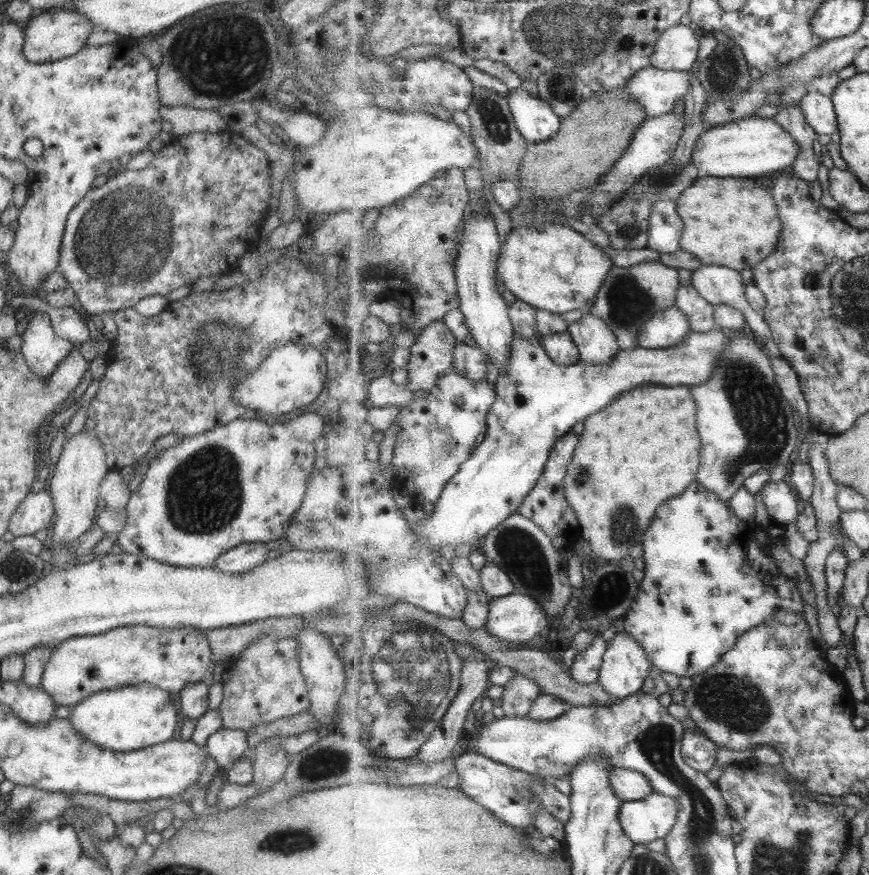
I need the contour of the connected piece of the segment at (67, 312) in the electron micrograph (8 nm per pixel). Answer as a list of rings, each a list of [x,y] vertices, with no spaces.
[[[39,294],[38,298],[31,298],[31,311],[43,311],[50,318],[50,325],[53,332],[59,338],[68,340],[69,342],[79,344],[85,342],[89,338],[89,330],[85,326],[83,315],[75,312],[72,307],[53,308],[50,307]]]

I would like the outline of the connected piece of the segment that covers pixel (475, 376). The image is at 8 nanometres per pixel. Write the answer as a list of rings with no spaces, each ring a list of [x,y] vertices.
[[[463,342],[456,344],[454,354],[454,368],[465,378],[480,381],[487,376],[486,352],[479,346],[468,346]]]

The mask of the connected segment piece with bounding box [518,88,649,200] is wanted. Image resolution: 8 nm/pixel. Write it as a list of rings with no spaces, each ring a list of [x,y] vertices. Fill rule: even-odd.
[[[627,88],[614,89],[613,91],[599,91],[589,95],[568,117],[562,119],[560,132],[548,141],[531,143],[521,168],[519,169],[519,186],[524,186],[532,191],[537,197],[555,200],[565,197],[572,192],[582,188],[595,187],[600,178],[608,173],[617,161],[620,161],[623,154],[632,145],[632,138],[636,130],[647,121],[648,115],[645,114],[644,106],[628,94]]]

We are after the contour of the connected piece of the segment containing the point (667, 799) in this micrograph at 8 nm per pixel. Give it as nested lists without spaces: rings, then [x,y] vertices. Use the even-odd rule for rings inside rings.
[[[653,791],[643,800],[624,801],[620,821],[625,834],[644,845],[659,838],[665,839],[677,824],[680,803],[675,798]]]

